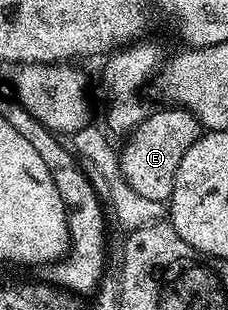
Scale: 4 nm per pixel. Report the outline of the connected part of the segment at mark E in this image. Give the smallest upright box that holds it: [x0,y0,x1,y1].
[119,107,203,203]

